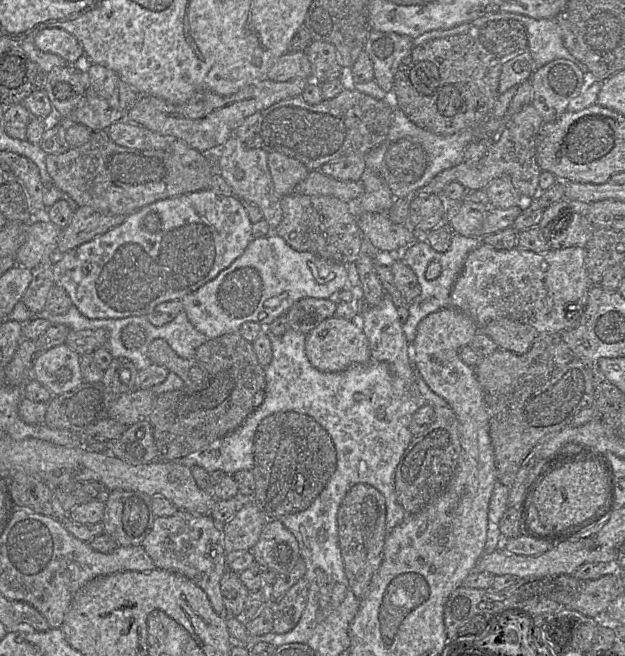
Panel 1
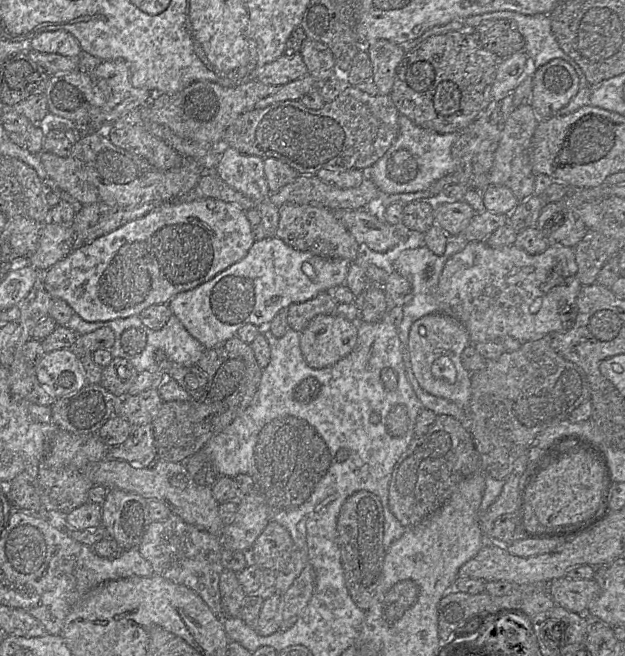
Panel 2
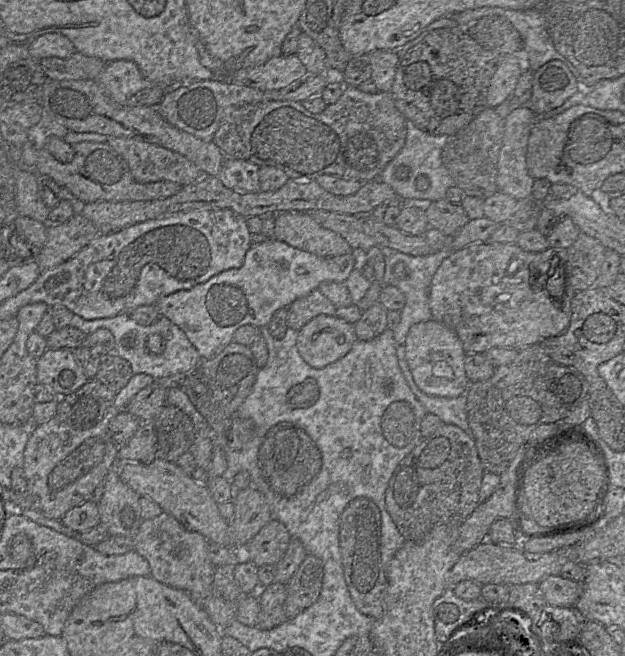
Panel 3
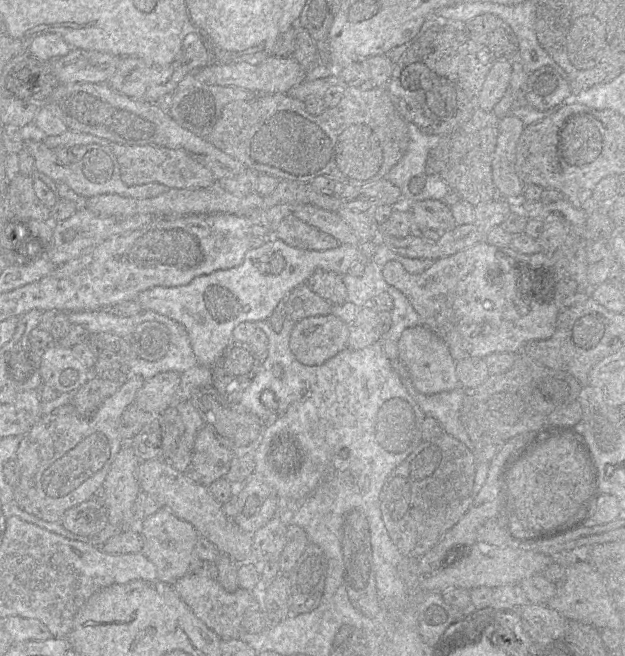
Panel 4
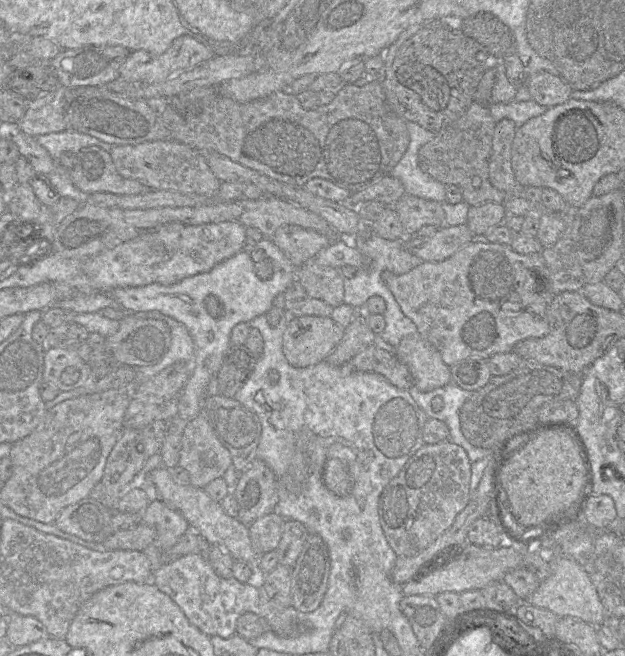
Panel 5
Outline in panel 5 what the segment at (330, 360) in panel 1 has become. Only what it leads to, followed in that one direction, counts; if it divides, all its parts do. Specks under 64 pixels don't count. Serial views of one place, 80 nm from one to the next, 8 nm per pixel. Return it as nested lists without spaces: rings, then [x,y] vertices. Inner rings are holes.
[[[291,317],[283,335],[285,358],[296,368],[325,361],[342,340],[344,329],[331,317]]]

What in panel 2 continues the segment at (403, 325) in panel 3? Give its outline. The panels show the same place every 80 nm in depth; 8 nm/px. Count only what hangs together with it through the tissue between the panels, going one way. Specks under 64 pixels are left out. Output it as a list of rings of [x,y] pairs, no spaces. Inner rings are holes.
[[[461,235],[449,236],[446,249],[443,255],[436,255],[429,250],[426,245],[420,245],[415,248],[405,248],[401,250],[398,257],[393,263],[393,270],[406,278],[413,287],[413,297],[406,305],[403,306],[403,319],[397,327],[401,343],[406,346],[408,342],[411,325],[421,317],[429,314],[438,313],[436,301],[436,290],[440,274],[446,261],[454,254],[462,251],[469,242]]]

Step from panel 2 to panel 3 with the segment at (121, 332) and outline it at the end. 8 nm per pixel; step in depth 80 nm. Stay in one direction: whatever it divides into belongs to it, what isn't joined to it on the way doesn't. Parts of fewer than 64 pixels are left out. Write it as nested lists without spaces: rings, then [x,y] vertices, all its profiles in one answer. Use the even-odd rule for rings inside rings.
[[[119,314],[114,317],[93,320],[86,320],[79,315],[74,315],[69,326],[78,328],[86,335],[100,328],[110,330],[115,339],[115,346],[114,350],[109,352],[114,352],[119,357],[127,360],[134,374],[147,374],[153,377],[155,381],[181,378],[198,369],[202,361],[197,349],[190,342],[183,330],[165,316],[160,316],[152,325],[142,326],[130,318],[128,314]],[[151,334],[159,334],[165,340],[165,348],[162,353],[153,354],[147,350],[146,341]]]

